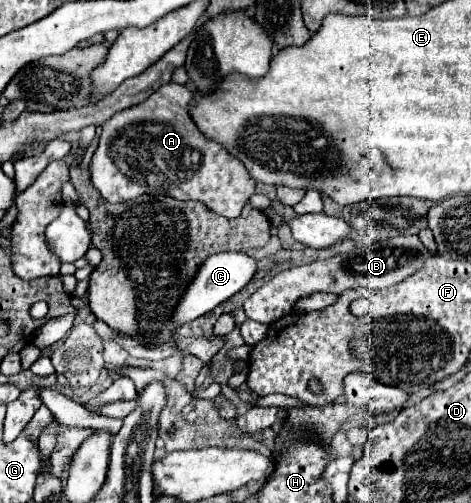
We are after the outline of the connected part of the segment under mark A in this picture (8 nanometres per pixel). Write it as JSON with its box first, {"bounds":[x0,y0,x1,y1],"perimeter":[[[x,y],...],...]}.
{"bounds":[90,83,256,219],"perimeter":[[[166,83],[158,91],[154,91],[146,101],[118,111],[114,117],[102,123],[102,135],[98,149],[94,151],[90,173],[94,187],[102,193],[102,197],[110,203],[122,203],[128,199],[136,199],[144,193],[148,195],[170,195],[182,201],[202,201],[210,211],[234,219],[240,215],[246,201],[256,193],[256,181],[250,179],[244,165],[226,153],[218,143],[206,139],[198,127],[194,125],[188,103],[192,101],[192,91],[186,85]]]}

